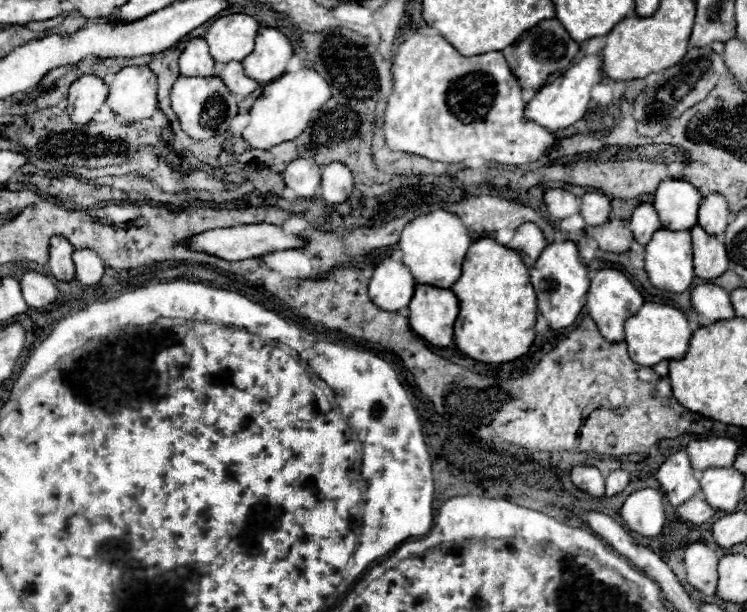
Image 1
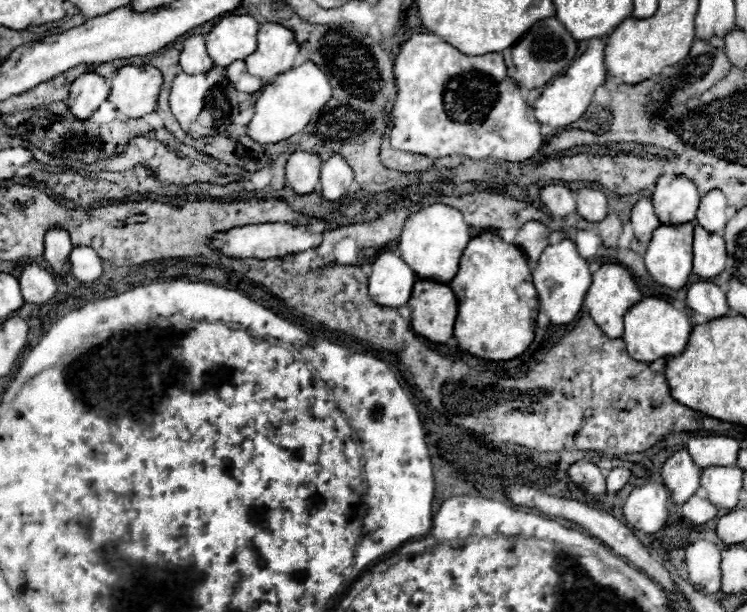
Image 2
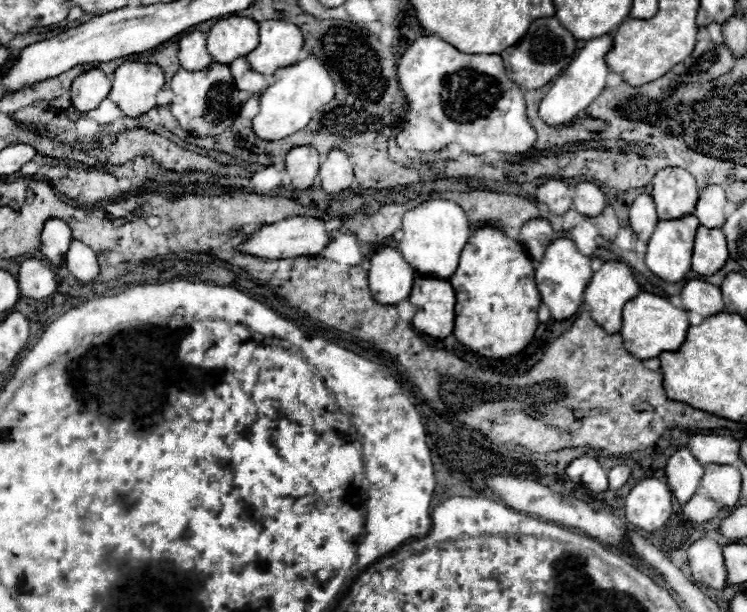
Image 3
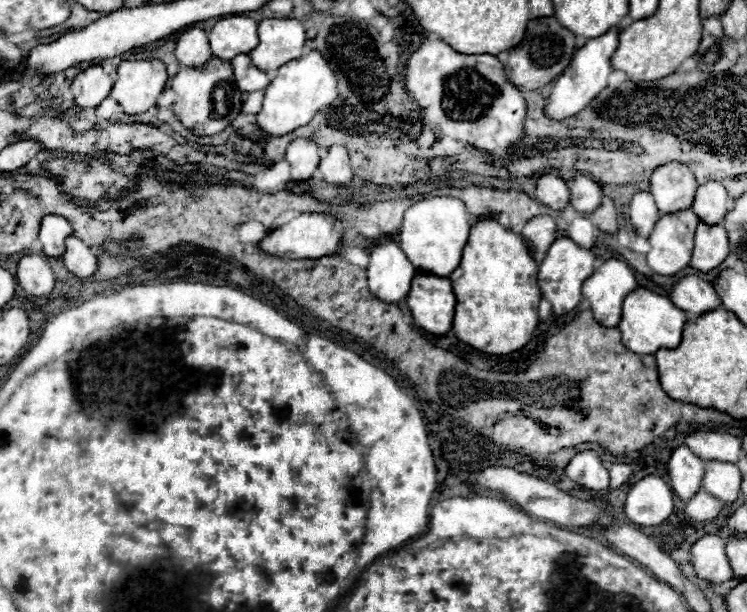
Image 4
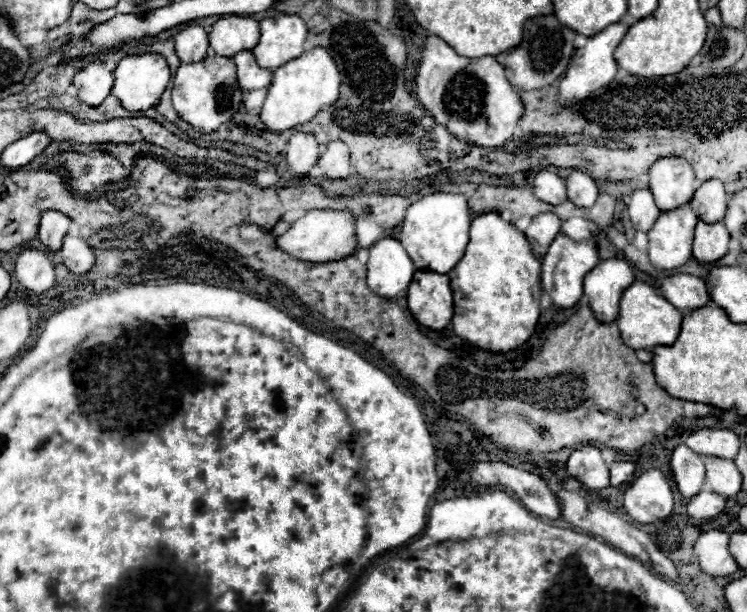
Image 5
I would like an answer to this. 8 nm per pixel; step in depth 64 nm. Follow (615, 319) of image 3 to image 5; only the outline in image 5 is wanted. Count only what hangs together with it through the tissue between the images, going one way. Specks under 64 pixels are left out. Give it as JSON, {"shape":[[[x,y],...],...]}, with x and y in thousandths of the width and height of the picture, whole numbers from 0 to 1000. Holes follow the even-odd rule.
{"shape":[[[814,422],[803,428],[782,458],[782,480],[790,487],[790,503],[803,526],[825,526],[830,513],[830,487],[849,464],[846,435],[838,425]]]}

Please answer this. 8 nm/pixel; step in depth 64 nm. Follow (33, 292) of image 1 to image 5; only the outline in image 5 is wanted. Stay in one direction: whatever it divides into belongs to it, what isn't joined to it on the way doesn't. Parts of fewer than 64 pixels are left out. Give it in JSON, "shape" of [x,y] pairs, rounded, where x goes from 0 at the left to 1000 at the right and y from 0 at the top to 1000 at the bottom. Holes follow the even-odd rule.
{"shape":[[[48,405],[24,415],[19,451],[35,474],[48,480],[56,480],[72,467],[72,435],[64,418]]]}

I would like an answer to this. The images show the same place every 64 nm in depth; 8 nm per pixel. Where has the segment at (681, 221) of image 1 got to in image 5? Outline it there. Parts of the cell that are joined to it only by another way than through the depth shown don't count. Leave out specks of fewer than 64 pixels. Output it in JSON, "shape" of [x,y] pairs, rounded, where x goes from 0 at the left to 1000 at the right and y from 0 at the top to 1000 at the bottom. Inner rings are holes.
{"shape":[[[886,258],[870,275],[867,310],[886,346],[924,333],[932,307],[929,278],[916,258]]]}

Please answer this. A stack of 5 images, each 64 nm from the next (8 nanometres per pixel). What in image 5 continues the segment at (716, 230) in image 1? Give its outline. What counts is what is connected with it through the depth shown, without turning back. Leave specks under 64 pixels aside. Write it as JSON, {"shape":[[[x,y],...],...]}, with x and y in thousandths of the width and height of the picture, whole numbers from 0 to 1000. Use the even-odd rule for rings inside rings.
{"shape":[[[959,291],[940,297],[940,304],[929,314],[924,337],[929,340],[929,350],[940,363],[964,363],[975,343],[977,317],[969,310],[969,301]]]}

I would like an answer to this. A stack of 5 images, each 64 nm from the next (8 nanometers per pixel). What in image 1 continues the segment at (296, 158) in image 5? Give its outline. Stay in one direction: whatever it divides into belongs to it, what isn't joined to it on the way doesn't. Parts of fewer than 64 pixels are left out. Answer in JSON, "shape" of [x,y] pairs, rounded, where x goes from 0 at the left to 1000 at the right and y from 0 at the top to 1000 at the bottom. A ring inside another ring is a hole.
{"shape":[[[391,261],[380,281],[380,297],[399,324],[420,324],[428,310],[428,271],[420,261]]]}

